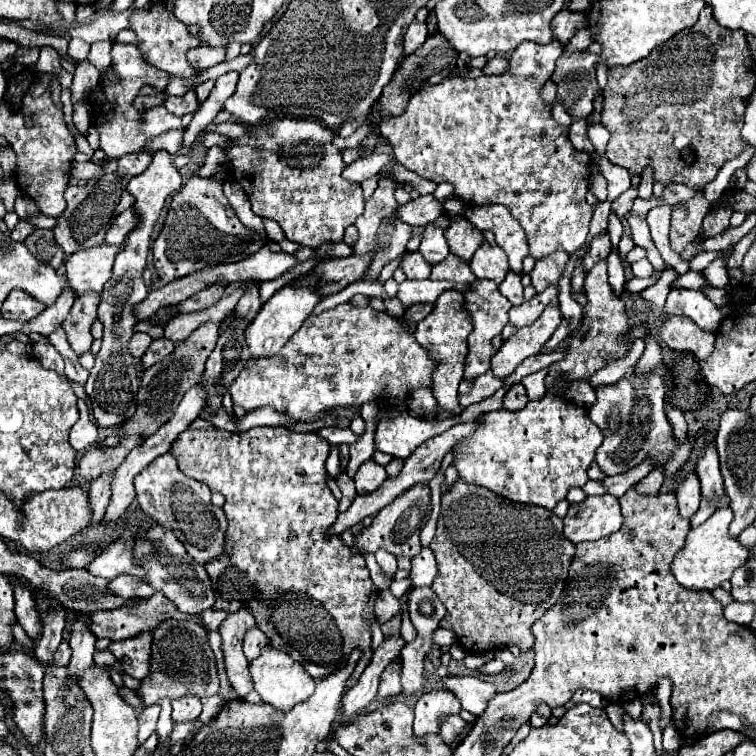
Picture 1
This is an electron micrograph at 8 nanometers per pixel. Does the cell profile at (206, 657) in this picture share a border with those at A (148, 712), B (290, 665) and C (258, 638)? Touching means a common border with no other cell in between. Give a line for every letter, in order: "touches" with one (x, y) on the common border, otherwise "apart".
A: touches (150, 704)
B: apart
C: apart

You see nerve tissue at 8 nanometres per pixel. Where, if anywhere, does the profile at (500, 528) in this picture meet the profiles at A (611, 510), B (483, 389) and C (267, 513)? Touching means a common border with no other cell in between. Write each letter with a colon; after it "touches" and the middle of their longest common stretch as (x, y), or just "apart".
A: touches (564, 534)
B: apart
C: apart

